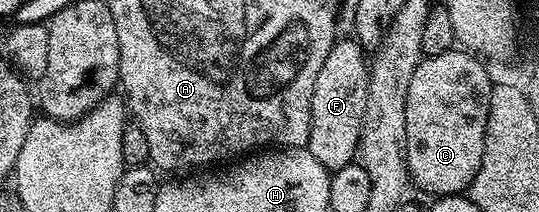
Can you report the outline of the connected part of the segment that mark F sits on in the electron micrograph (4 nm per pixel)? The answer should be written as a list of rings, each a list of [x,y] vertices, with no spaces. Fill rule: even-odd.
[[[339,37],[329,49],[329,57],[321,64],[321,73],[313,81],[311,128],[305,150],[313,153],[329,173],[356,162],[359,137],[363,133],[363,114],[367,100],[369,59],[365,48],[354,38]]]

